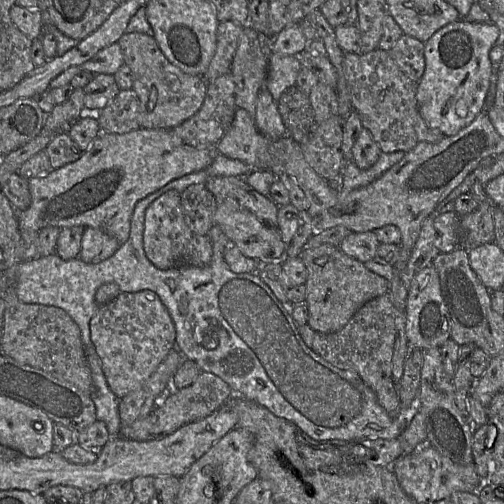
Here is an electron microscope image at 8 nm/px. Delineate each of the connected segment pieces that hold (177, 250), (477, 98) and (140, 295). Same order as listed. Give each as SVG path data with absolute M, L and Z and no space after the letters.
M169 190L154 200L145 212L143 245L147 258L161 270L178 267L205 267L212 258L208 235L194 233L185 221L180 194Z
M462 18L442 27L424 43L425 70L416 83L416 102L428 127L445 136L453 136L484 110L491 76L495 72L489 52L498 37L496 25L468 22Z
M143 290L139 292L121 292L116 298L102 306L99 306L97 312L90 321L90 337L98 356L101 359L102 370L107 379L108 385L115 395L121 399L132 391L138 389L155 372L158 366L166 359L170 351L176 348L176 328L173 319L163 304L160 297L152 290Z

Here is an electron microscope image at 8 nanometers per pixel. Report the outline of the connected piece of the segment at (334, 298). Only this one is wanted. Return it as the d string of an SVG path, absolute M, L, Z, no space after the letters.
M334 245L304 248L299 257L308 272L305 282L305 304L309 311L307 324L315 332L332 333L341 330L366 302L390 290L387 279L370 271L363 262L346 255Z

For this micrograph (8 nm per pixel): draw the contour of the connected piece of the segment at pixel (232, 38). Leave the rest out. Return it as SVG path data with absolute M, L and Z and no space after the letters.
M220 21L217 28L216 52L206 73L202 76L206 82L211 82L230 72L242 30L243 24Z

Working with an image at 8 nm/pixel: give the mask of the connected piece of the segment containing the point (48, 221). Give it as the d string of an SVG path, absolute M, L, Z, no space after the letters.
M138 128L125 134L101 133L75 162L53 169L45 175L28 179L31 204L27 209L18 211L19 231L39 232L47 226L57 226L61 229L73 226L92 227L116 238L122 245L129 238L131 218L140 200L155 193L172 180L206 170L218 154L220 153L216 146L197 148L186 144L172 128Z

